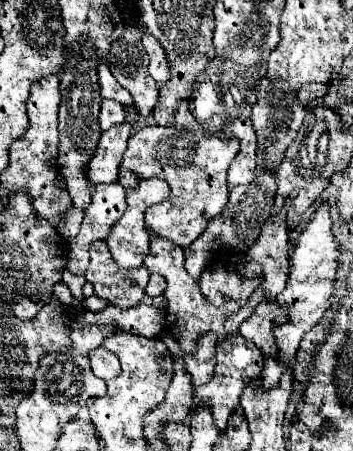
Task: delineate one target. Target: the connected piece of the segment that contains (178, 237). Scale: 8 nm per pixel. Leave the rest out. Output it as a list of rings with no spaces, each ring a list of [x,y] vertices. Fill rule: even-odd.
[[[188,100],[178,104],[176,120],[172,126],[144,126],[136,130],[122,158],[122,166],[136,172],[140,178],[158,176],[168,182],[170,196],[146,210],[146,228],[152,236],[172,240],[186,248],[208,226],[208,222],[222,212],[228,202],[228,166],[238,154],[236,138],[222,138],[218,134],[204,134],[202,126],[194,120]]]

